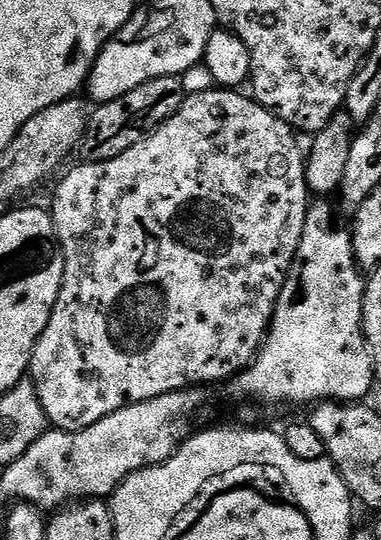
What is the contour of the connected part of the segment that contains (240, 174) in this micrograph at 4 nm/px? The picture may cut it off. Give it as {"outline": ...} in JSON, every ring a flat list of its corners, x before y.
{"outline":[[218,86,210,92,190,94,173,118,137,142,137,146,129,146,125,154,117,154,117,158,109,158,109,162,80,163,79,168,73,169,56,186,49,211,63,251,65,274,61,294,57,294,53,314,49,314,49,322,33,350,29,369,29,378,35,383,37,398,41,398,41,406,52,429,60,432,85,430,93,426,93,422,101,422,101,418,125,406,178,392,181,386,186,385,183,384,186,380,200,380,203,384,230,381,259,352,263,339,267,337,277,298,287,280,287,271,291,269,297,246,301,246,309,193,305,178,305,152,299,147,296,129,279,120,250,95,243,94,239,90,224,90]]}

